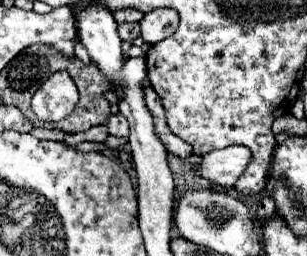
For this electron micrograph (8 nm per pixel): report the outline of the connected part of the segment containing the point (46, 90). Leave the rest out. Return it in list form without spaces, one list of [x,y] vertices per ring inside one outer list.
[[[55,72],[41,84],[31,100],[35,116],[43,122],[59,122],[77,106],[79,94],[69,72]]]

